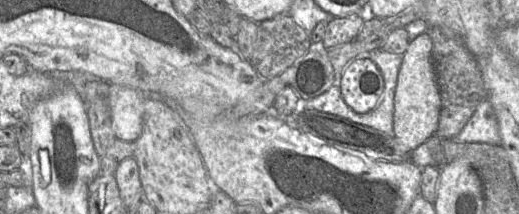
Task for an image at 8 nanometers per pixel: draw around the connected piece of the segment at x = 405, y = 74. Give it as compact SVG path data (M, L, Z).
M428 31L420 34L409 45L403 54L398 74L394 98L394 137L410 153L435 135L440 115L440 94L432 62L432 39Z

